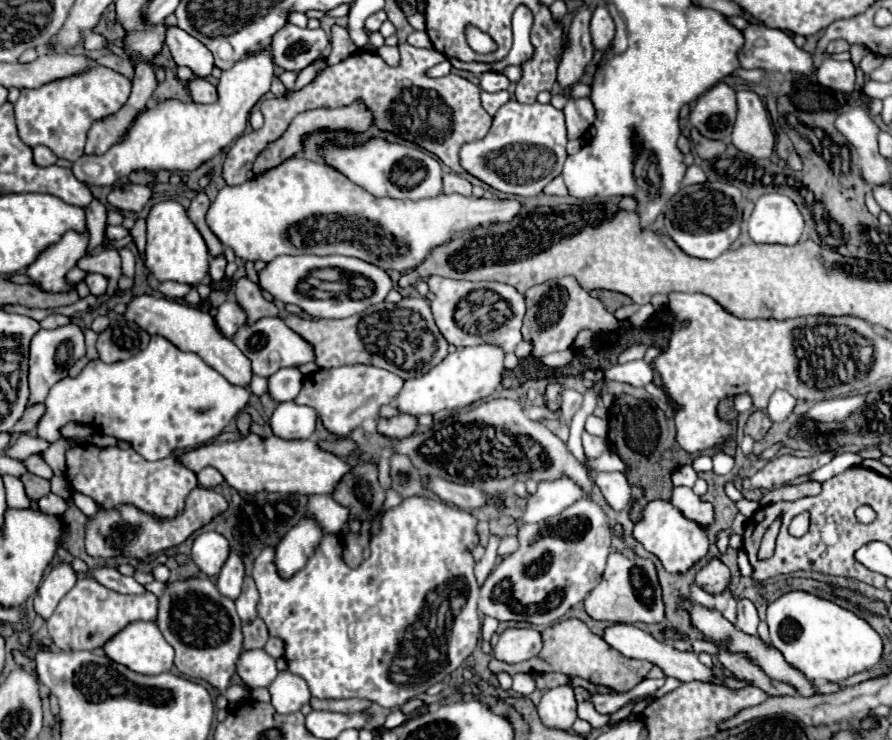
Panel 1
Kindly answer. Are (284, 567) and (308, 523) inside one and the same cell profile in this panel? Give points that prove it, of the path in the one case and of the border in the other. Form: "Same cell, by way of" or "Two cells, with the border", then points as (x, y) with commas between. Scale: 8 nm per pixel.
Same cell, by way of (291, 545)

